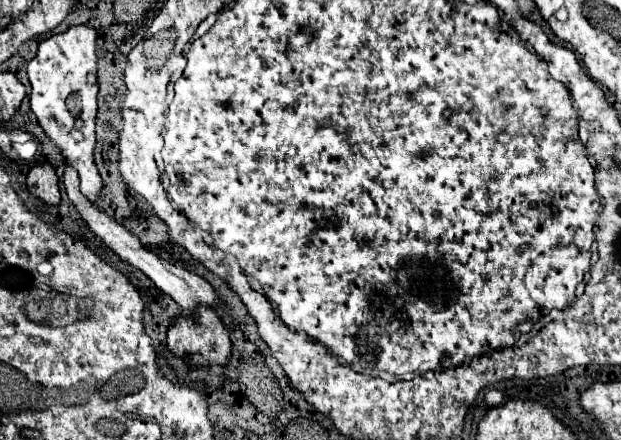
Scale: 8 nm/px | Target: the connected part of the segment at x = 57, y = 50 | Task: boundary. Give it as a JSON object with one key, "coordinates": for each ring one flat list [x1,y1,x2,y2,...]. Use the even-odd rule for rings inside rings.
{"coordinates":[[72,26,62,34,54,34,48,40,42,40,38,54,28,64,28,78,32,86,30,108,38,118,44,134,54,142,62,152,64,162,74,168,80,176,80,192,96,202,102,198,102,178,94,164,94,146,96,146,96,112,98,112,98,82,96,82,96,30,88,26],[68,96,80,96,80,114,72,116,66,100]]}

